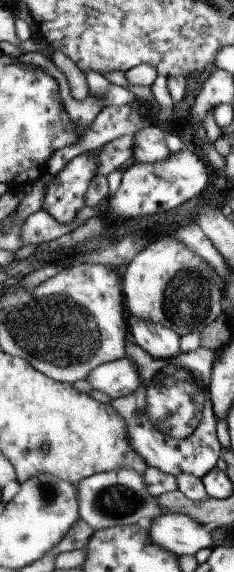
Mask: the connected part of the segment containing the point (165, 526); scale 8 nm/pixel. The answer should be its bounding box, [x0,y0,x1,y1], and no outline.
[147,512,217,554]

